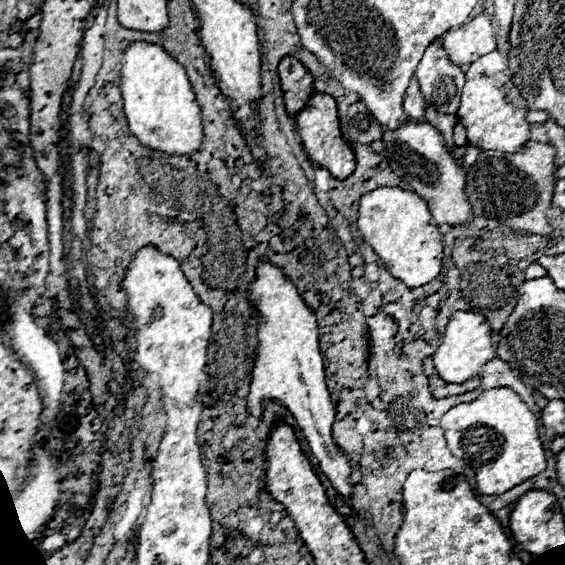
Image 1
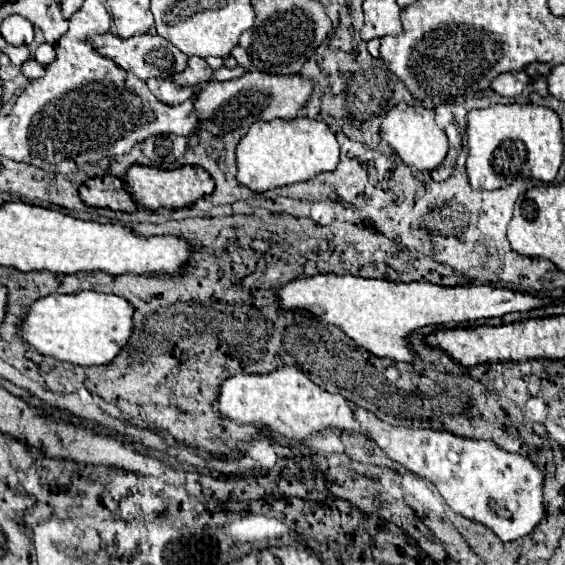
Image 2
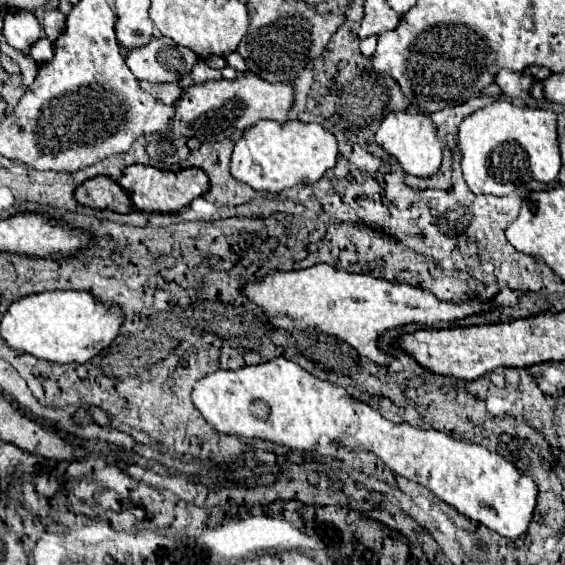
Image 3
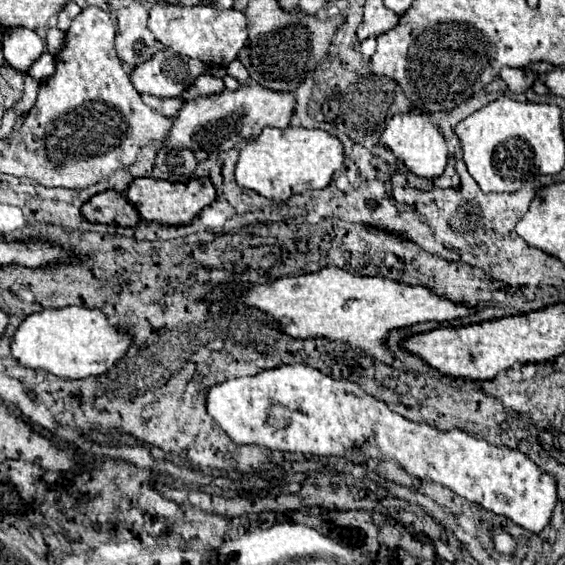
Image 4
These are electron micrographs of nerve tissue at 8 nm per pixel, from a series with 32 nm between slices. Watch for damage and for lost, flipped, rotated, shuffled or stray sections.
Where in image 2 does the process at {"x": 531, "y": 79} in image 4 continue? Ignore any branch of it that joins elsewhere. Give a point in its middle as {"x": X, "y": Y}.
{"x": 510, "y": 85}

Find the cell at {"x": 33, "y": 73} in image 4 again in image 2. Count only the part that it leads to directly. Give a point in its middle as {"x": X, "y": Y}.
{"x": 45, "y": 54}

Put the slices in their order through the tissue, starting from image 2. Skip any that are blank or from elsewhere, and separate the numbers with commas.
2, 1, 3, 4

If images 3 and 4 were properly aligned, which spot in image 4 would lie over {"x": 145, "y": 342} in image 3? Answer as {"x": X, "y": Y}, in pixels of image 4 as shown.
{"x": 161, "y": 354}

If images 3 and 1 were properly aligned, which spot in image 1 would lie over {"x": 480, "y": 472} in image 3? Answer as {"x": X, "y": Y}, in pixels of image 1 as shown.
{"x": 184, "y": 538}

